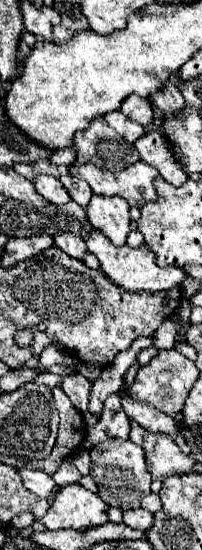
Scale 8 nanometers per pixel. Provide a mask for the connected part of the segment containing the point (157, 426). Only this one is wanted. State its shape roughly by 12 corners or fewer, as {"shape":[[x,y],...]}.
{"shape":[[123,395],[123,409],[143,429],[169,435],[181,449],[177,421]]}

